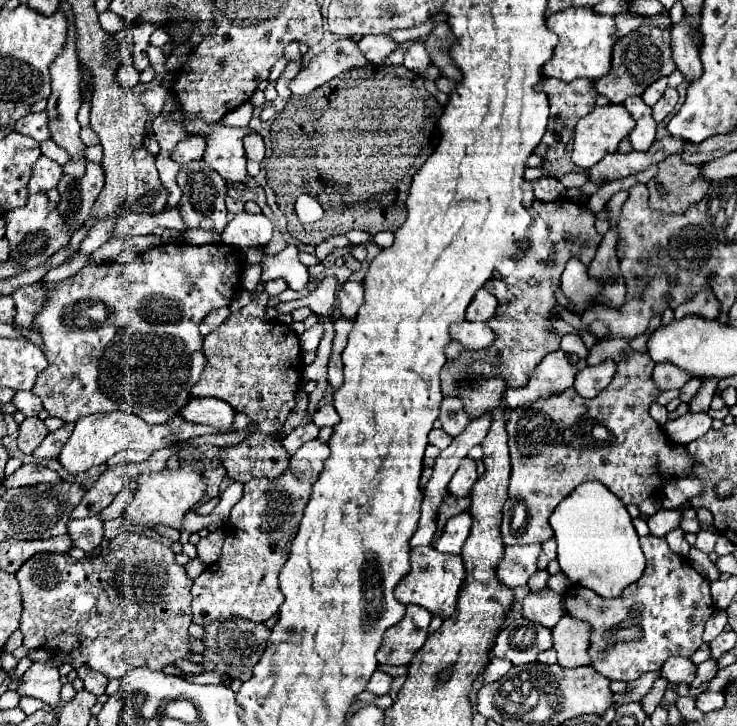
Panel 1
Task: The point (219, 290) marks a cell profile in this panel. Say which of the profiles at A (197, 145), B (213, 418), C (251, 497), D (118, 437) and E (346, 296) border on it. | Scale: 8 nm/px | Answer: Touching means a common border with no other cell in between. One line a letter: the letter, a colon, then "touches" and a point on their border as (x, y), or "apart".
A: apart
B: touches (181, 406)
C: apart
D: touches (127, 412)
E: apart

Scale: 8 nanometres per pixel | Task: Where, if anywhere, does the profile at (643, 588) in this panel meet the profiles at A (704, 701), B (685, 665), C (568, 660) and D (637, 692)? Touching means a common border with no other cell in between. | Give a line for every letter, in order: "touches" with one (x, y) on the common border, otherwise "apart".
A: apart
B: touches (671, 656)
C: touches (590, 633)
D: touches (644, 673)

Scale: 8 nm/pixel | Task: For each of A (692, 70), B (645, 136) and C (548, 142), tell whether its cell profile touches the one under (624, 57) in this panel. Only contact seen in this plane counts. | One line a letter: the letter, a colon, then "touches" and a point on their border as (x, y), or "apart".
A: touches (671, 48)
B: touches (630, 96)
C: touches (595, 88)

